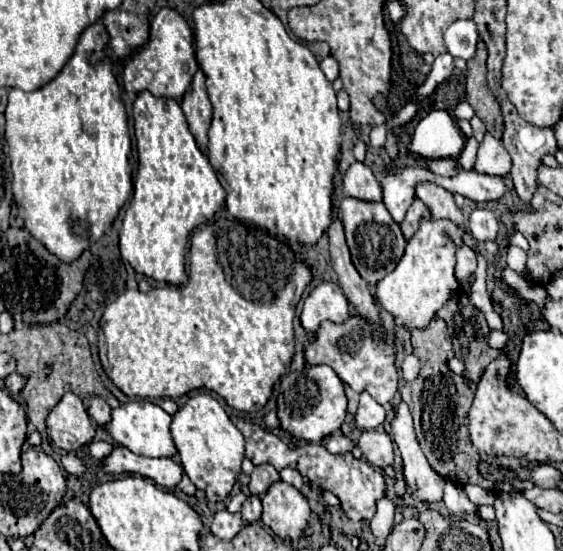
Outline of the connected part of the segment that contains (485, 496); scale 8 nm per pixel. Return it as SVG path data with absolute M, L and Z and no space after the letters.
M466 484L466 486L464 486L464 490L466 490L466 494L468 494L470 502L472 502L472 504L476 504L476 506L484 506L484 504L492 504L492 502L494 502L494 494L492 494L490 490L482 488L482 486Z

